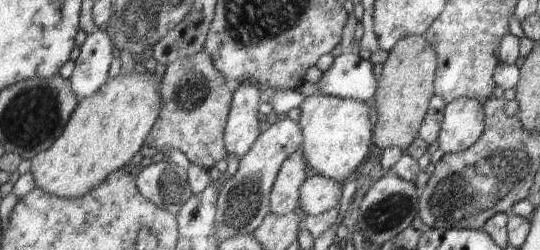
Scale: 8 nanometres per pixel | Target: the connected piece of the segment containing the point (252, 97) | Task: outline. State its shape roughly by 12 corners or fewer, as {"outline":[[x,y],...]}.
{"outline":[[232,86],[223,141],[239,160],[261,133],[261,90]]}

